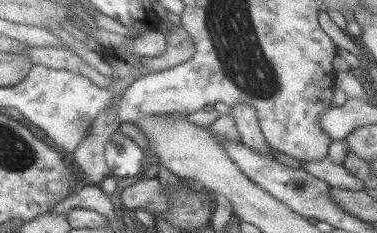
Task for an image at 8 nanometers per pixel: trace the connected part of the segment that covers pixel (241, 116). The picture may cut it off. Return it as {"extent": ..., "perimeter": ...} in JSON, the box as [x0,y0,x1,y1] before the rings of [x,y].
{"extent":[232,103,273,157],"perimeter":[[[247,103],[235,104],[232,106],[232,115],[240,134],[240,140],[258,153],[273,157],[271,146],[262,133],[257,110]]]}

